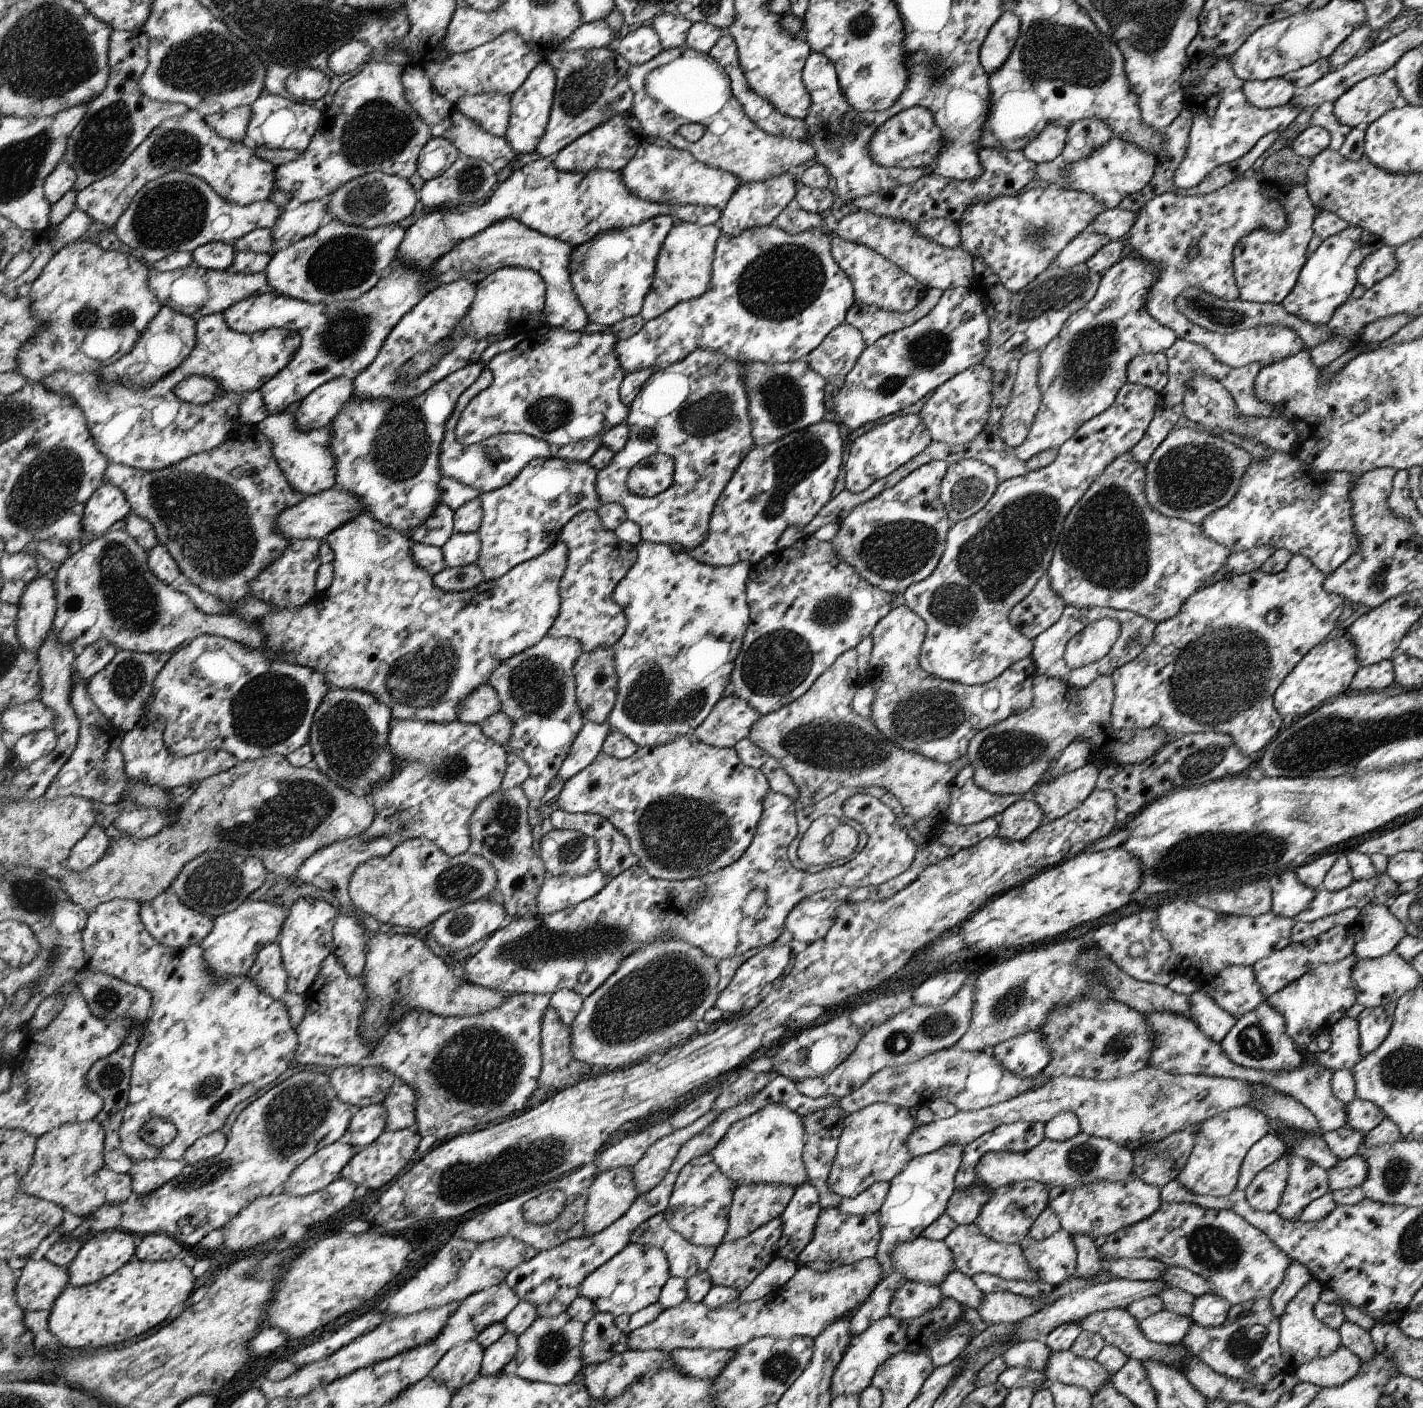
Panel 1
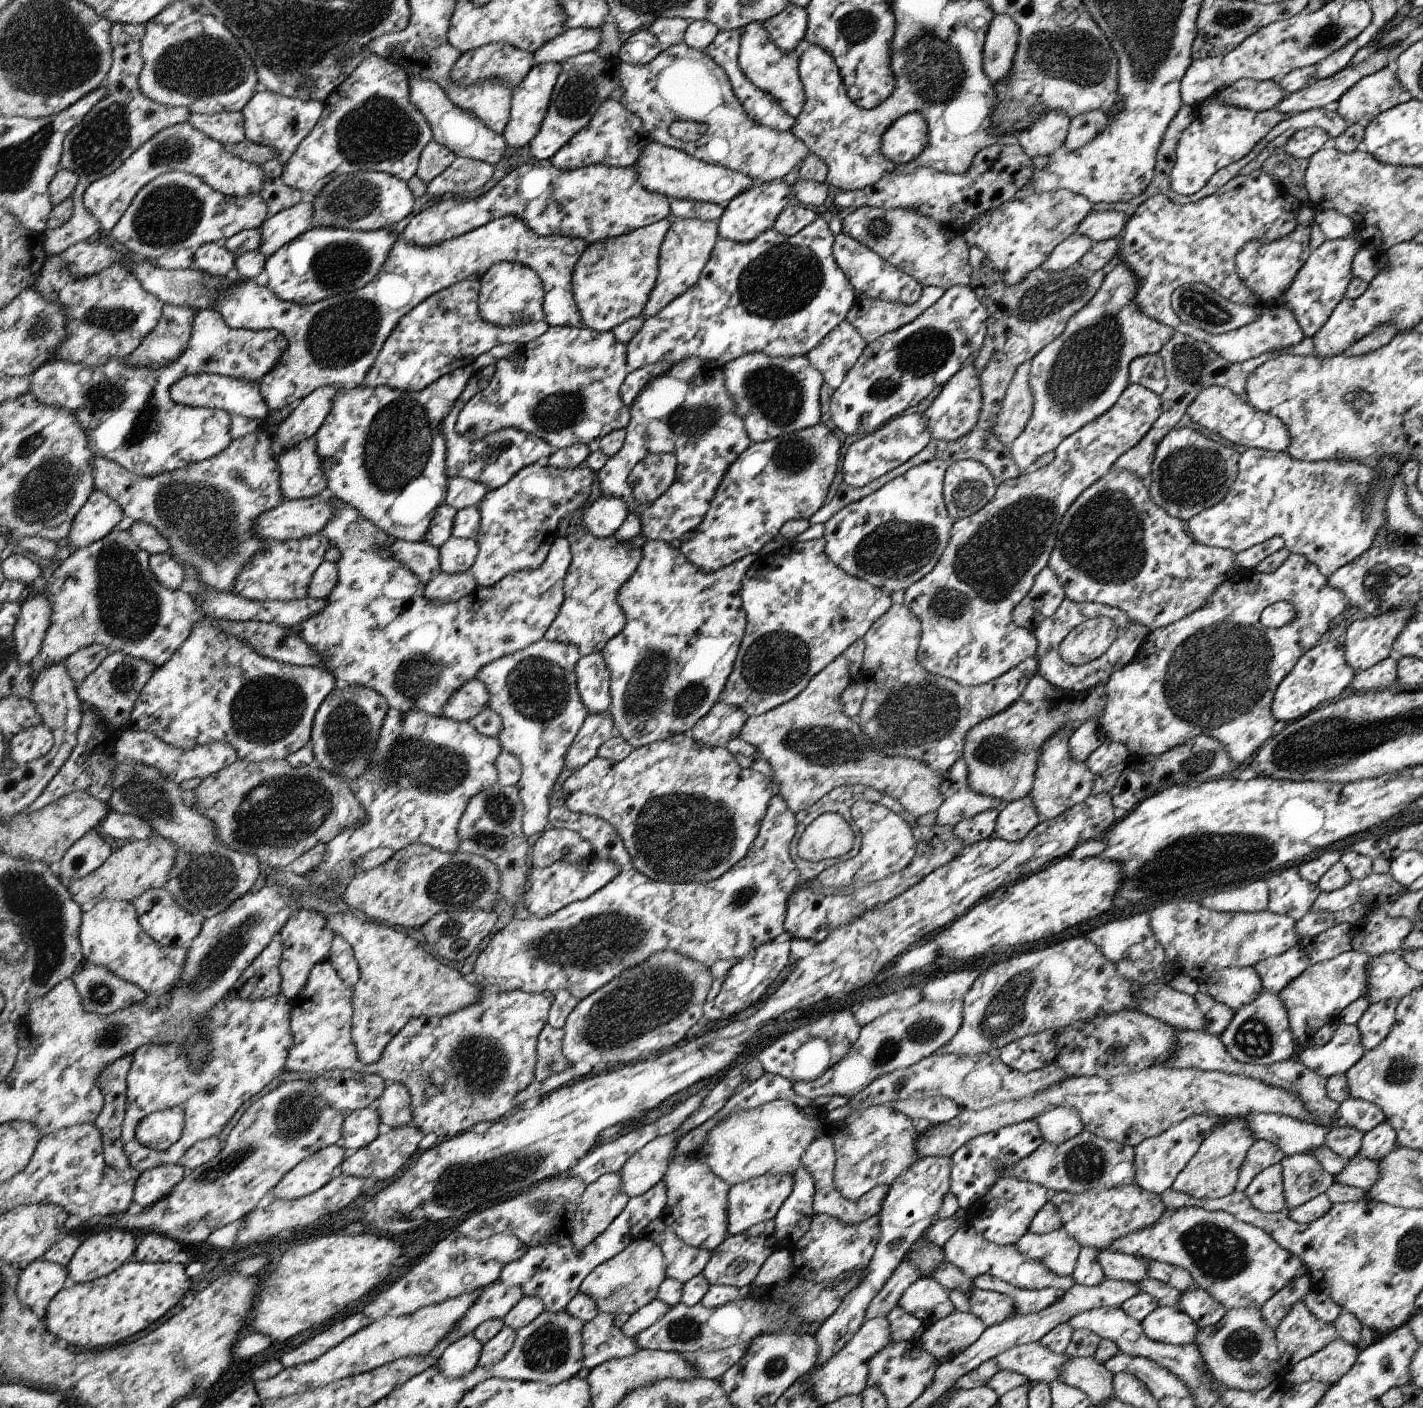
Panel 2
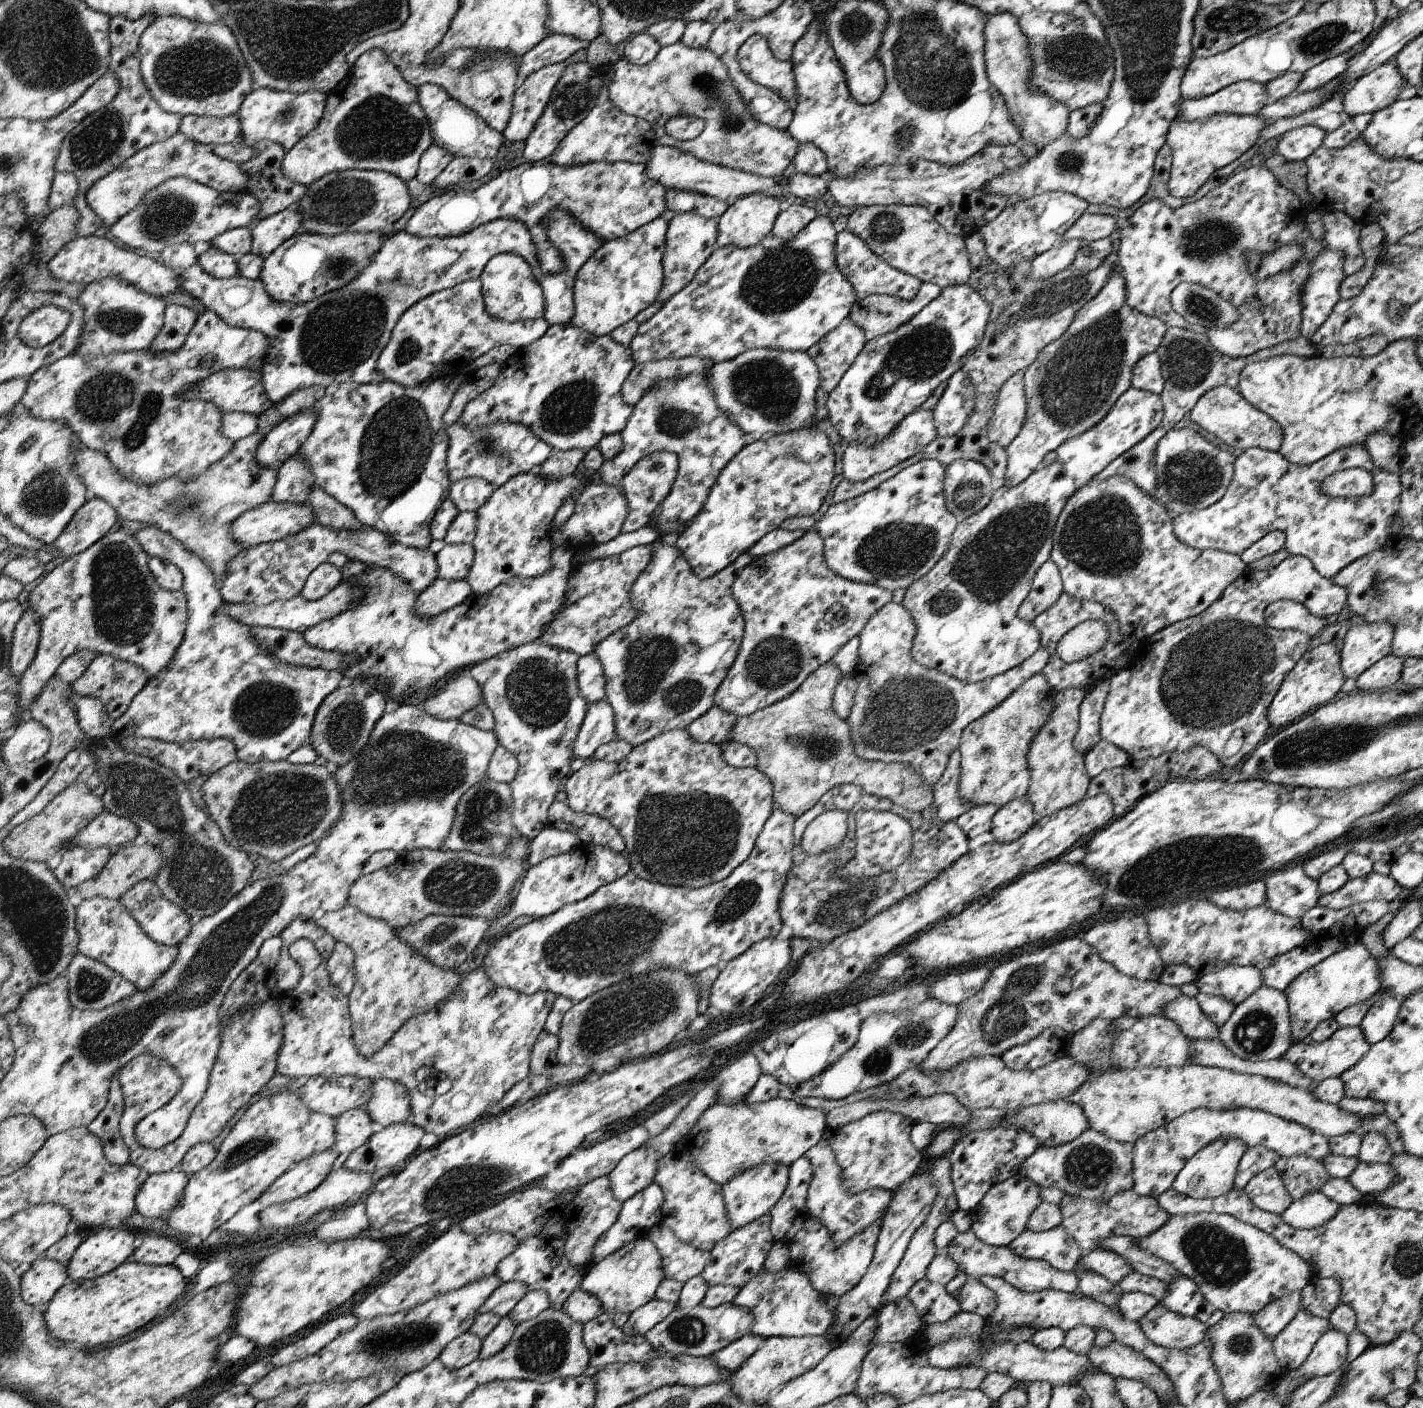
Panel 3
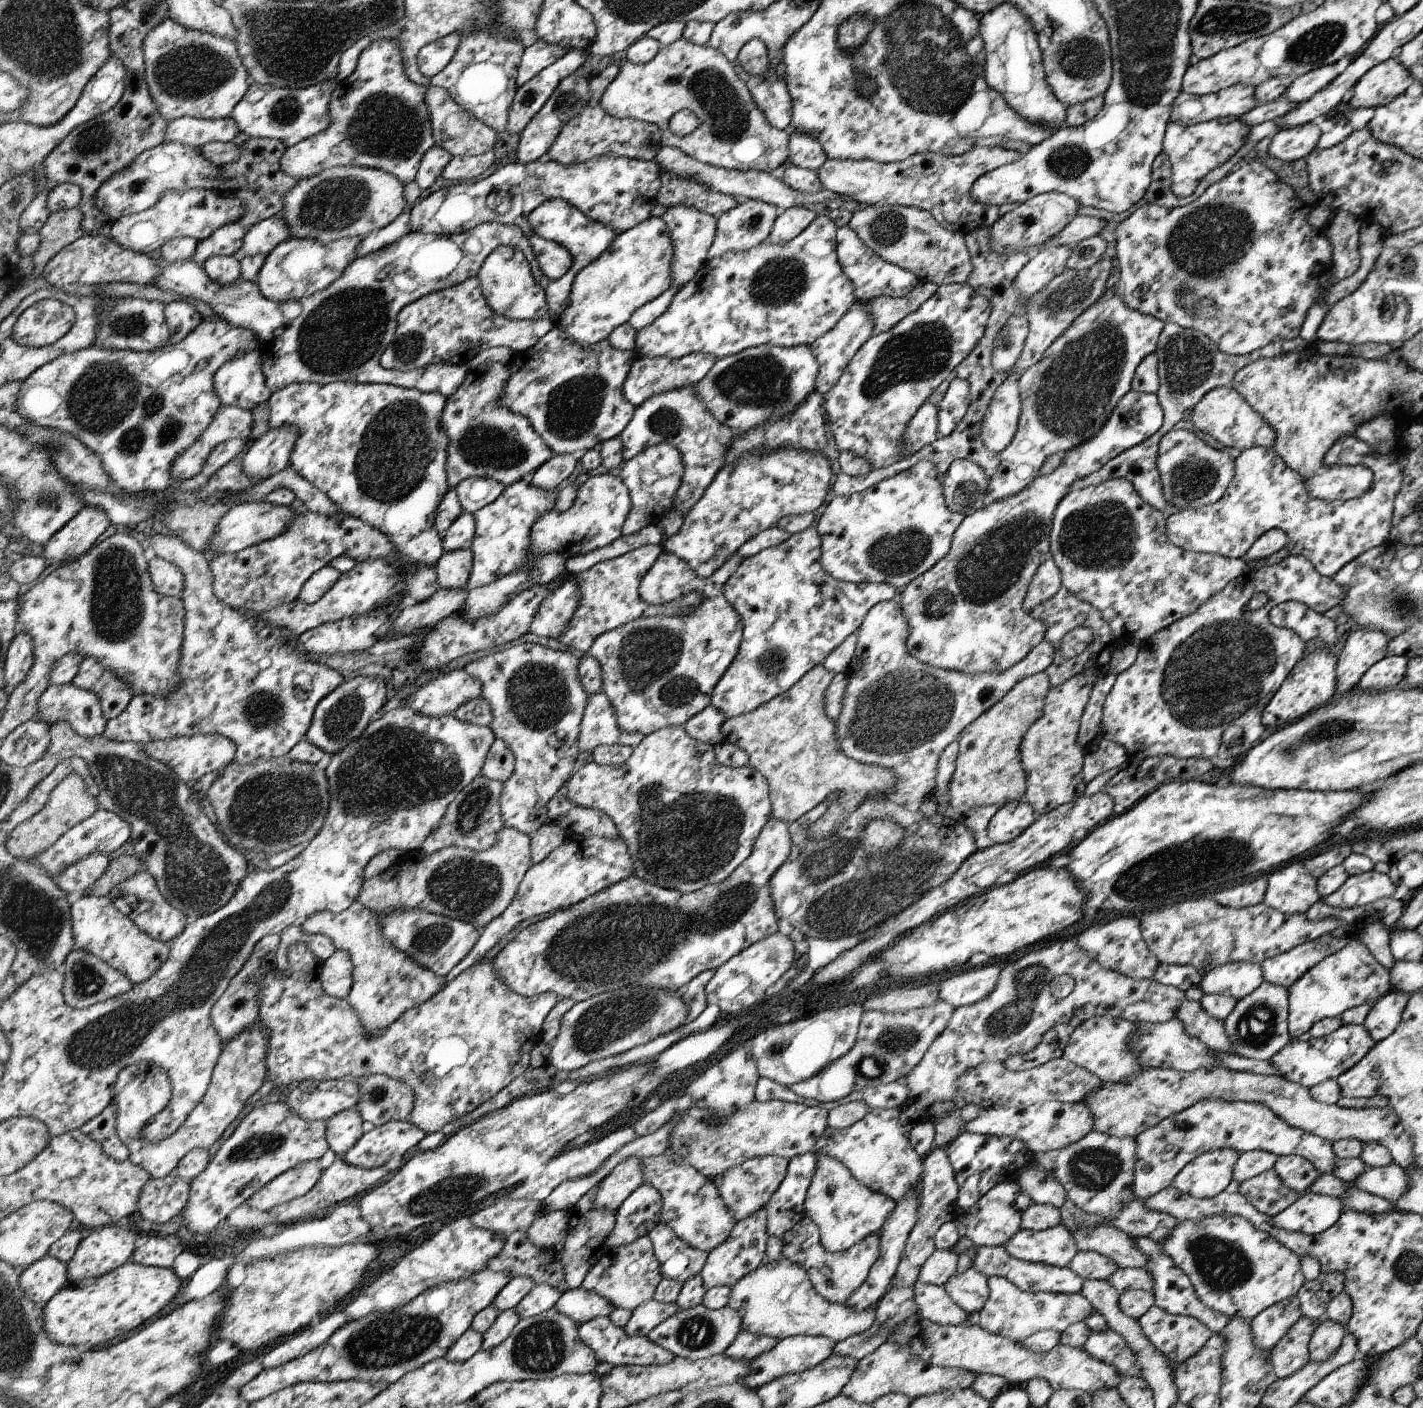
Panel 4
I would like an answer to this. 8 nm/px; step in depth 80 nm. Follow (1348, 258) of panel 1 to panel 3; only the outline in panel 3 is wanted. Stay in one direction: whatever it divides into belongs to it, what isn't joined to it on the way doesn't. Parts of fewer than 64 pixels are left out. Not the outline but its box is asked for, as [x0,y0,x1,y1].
[1301,246,1346,339]

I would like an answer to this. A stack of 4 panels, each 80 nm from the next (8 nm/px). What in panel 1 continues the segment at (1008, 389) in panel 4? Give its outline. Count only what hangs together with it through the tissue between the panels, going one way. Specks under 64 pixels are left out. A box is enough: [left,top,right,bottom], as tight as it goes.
[1001,350,1041,447]

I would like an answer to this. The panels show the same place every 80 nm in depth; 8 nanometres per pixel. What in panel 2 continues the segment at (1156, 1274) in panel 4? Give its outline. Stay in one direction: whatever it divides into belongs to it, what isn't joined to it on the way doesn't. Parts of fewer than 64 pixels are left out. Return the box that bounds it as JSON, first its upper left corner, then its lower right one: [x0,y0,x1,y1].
[1176,1286,1227,1328]

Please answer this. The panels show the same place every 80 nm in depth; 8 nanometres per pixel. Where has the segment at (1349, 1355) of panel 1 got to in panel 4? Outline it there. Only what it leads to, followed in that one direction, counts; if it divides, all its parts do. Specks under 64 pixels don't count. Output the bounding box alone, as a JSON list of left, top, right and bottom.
[1309,1318,1347,1363]

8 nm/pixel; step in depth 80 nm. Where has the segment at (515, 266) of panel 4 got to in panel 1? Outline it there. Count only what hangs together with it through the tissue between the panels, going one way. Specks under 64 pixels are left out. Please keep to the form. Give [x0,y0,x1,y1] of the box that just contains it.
[453,267,548,339]

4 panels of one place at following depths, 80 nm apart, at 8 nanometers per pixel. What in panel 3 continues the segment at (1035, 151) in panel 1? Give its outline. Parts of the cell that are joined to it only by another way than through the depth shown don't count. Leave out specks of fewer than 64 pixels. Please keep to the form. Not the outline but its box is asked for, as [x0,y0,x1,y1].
[984,12,1071,150]

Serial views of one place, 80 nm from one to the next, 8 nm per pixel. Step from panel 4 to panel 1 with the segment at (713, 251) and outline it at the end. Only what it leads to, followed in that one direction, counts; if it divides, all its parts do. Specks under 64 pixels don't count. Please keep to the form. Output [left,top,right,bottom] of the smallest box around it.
[721,171,799,237]

